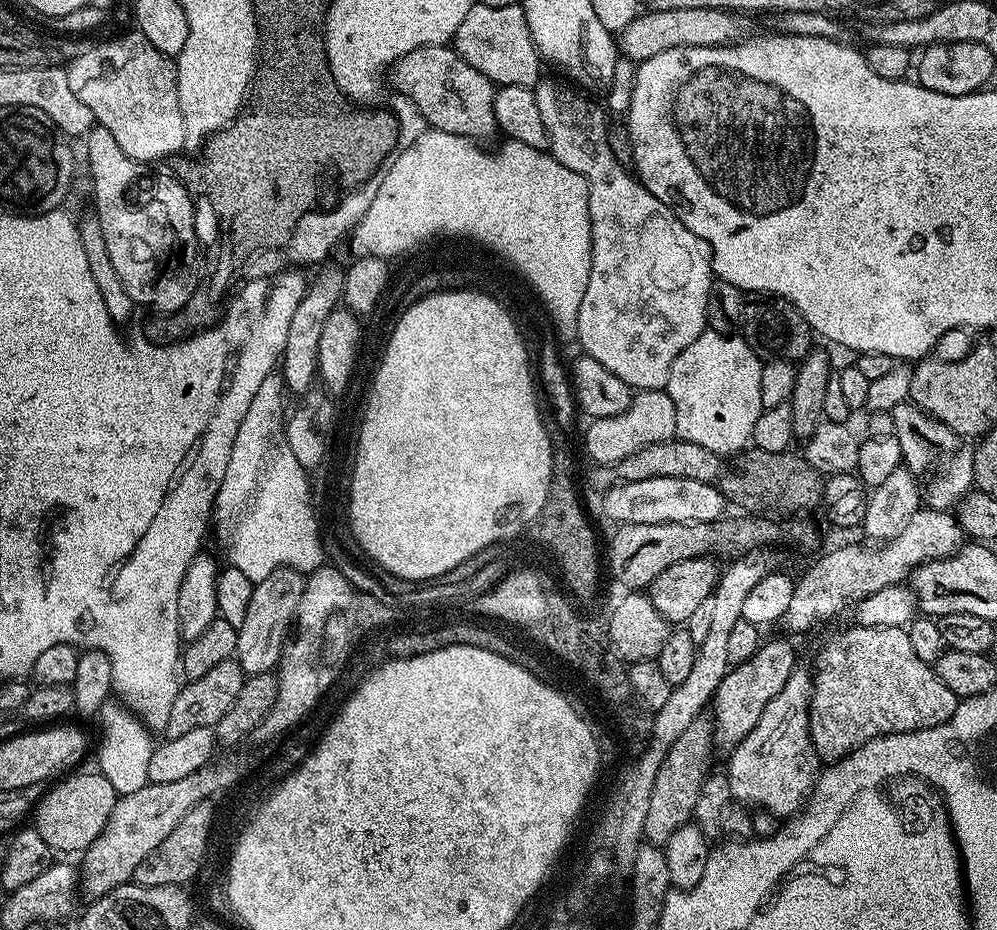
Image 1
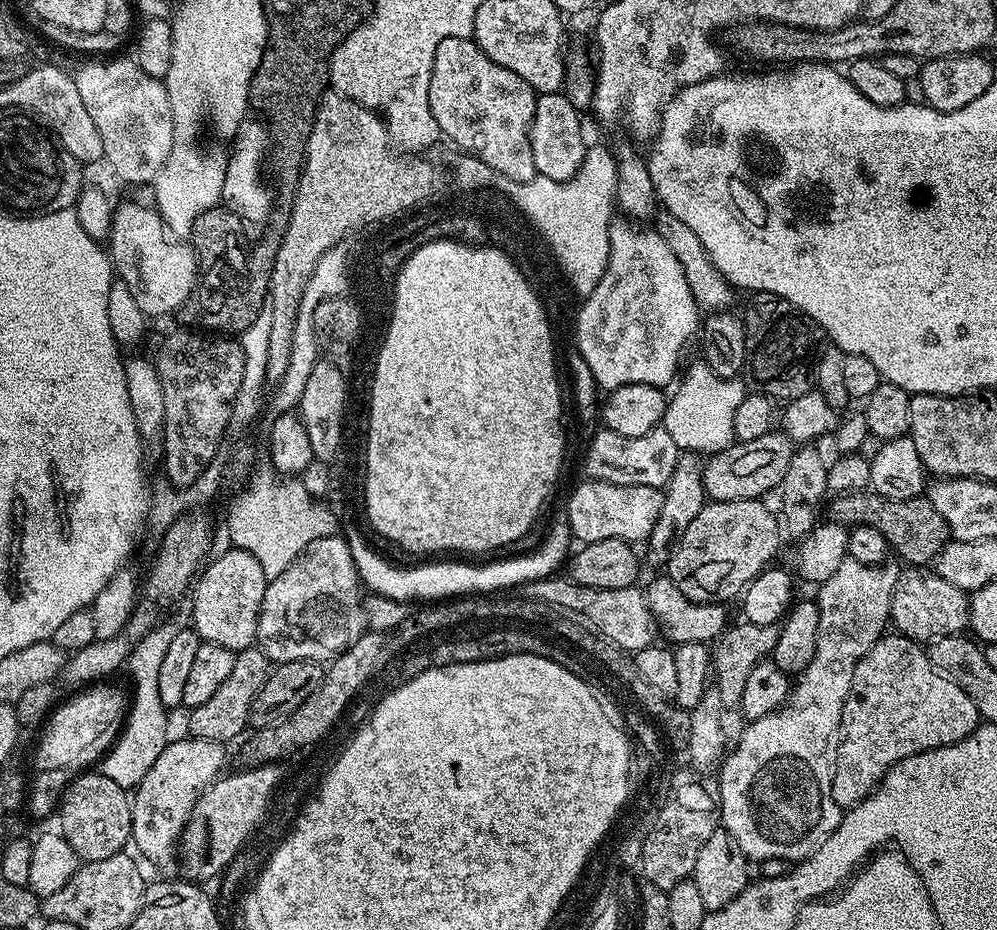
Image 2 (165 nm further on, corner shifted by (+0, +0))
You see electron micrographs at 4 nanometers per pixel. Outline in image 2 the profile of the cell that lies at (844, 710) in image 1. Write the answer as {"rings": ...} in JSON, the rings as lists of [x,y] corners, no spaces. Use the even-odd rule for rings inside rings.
{"rings":[[[899,634],[881,636],[858,662],[854,694],[848,697],[840,719],[840,738],[836,745],[836,763],[832,774],[834,802],[842,810],[860,804],[880,787],[884,775],[897,762],[931,748],[950,746],[970,735],[981,720],[980,711],[974,706],[970,694],[939,672],[928,661],[927,651],[917,641]]]}

